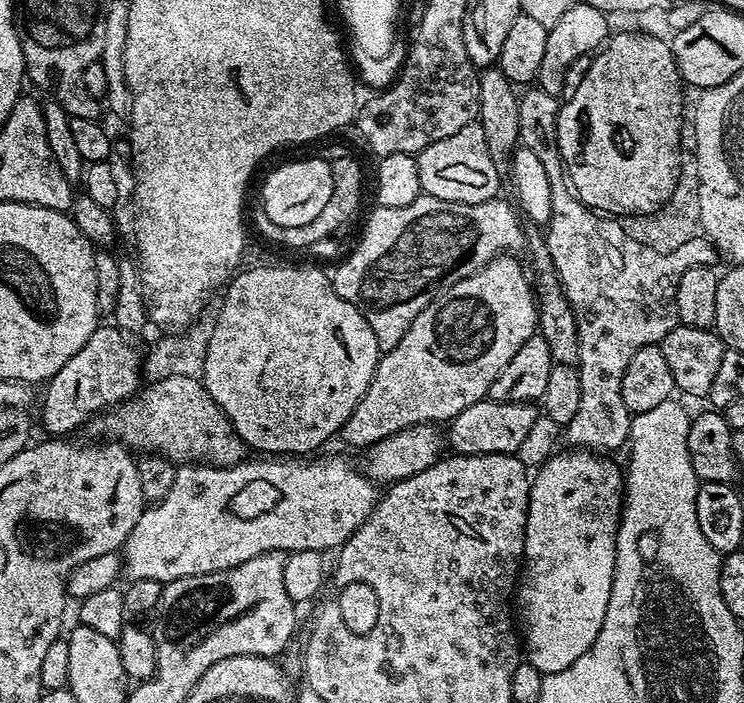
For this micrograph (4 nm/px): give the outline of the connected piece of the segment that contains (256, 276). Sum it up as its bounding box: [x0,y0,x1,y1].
[202,268,381,454]

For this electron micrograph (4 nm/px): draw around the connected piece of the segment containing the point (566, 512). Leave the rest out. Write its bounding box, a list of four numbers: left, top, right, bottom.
[514,450,625,672]

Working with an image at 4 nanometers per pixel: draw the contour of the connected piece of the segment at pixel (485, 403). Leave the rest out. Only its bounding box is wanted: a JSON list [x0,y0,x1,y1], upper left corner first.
[446,398,538,456]

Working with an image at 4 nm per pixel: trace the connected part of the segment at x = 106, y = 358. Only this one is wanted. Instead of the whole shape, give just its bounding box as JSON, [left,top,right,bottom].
[40,326,141,437]

